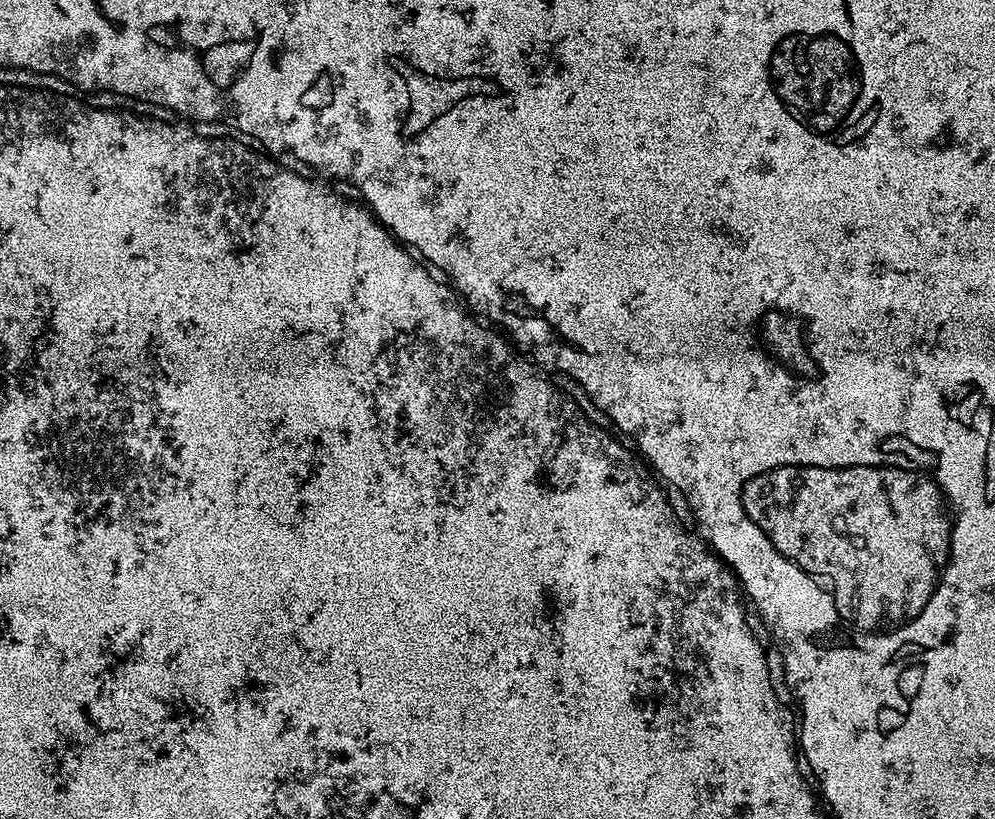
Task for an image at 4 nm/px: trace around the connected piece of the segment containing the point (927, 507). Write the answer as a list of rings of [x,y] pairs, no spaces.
[[[880,460],[880,464],[852,464],[845,468],[819,468],[818,466],[798,466],[787,464],[781,468],[771,468],[744,483],[740,491],[744,509],[755,524],[766,526],[770,542],[786,547],[788,559],[798,561],[800,567],[822,575],[822,583],[832,596],[834,606],[838,610],[841,621],[846,625],[851,640],[888,640],[888,636],[896,636],[896,632],[904,632],[904,628],[912,628],[924,612],[928,612],[928,604],[936,600],[936,592],[940,592],[940,584],[944,584],[944,576],[948,576],[948,568],[952,568],[952,544],[956,544],[956,524],[960,524],[960,512],[956,512],[956,504],[952,504],[952,496],[948,496],[948,488],[940,484],[940,476],[932,472],[932,468],[924,468],[924,464],[888,464],[888,460]]]

